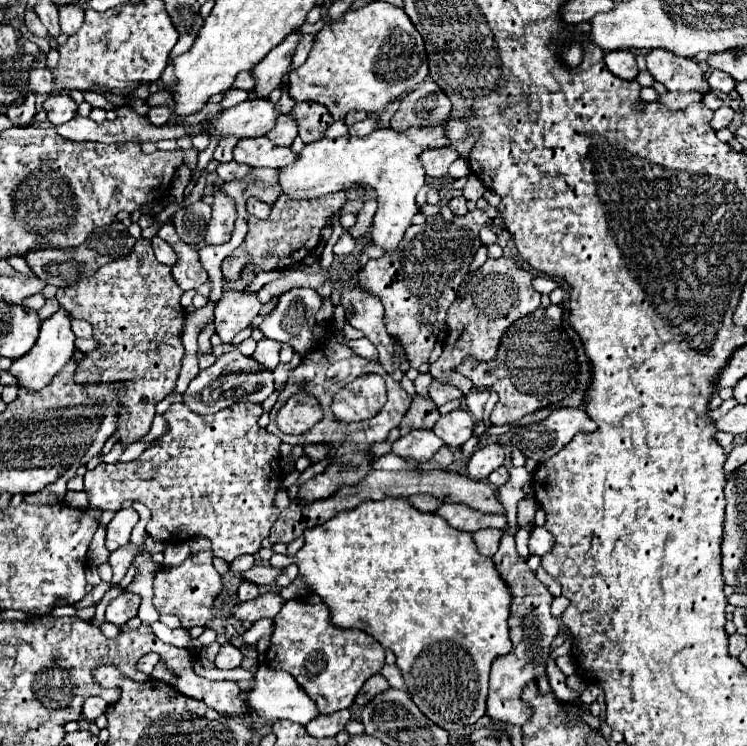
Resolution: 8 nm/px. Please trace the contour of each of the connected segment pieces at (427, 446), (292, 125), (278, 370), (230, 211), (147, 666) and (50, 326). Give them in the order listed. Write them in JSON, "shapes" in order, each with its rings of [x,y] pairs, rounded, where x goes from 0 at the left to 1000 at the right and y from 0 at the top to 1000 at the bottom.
{"shapes":[[[[558,575],[526,594],[526,607],[539,615],[556,615],[558,621],[572,621],[590,602],[593,591],[580,583],[580,578]]],[[[373,154],[368,170],[357,178],[357,184],[368,192],[368,194],[382,194],[387,197],[392,192],[392,186],[398,184],[398,165],[392,162],[390,154]]],[[[373,487],[371,492],[364,497],[365,504],[367,504],[367,513],[368,513],[368,520],[372,527],[375,527],[380,519],[382,515],[387,507],[387,499],[394,495],[391,493],[390,487]]],[[[288,253],[285,264],[288,264],[288,269],[282,275],[285,291],[277,304],[274,326],[277,328],[296,328],[309,320],[315,294],[317,294],[317,277],[315,277],[315,269],[309,264],[304,264],[296,253]]],[[[197,875],[197,878],[191,878],[191,881],[183,886],[183,897],[199,905],[199,902],[205,899],[205,894],[213,889],[213,883],[216,883],[216,881],[213,881],[210,875]]],[[[79,414],[76,420],[71,420],[66,428],[60,428],[55,433],[55,446],[52,446],[52,454],[47,460],[47,465],[17,484],[17,489],[12,492],[12,500],[23,508],[23,516],[25,519],[36,519],[36,521],[58,521],[74,503],[76,497],[98,479],[100,473],[100,449],[95,444],[95,425],[90,422],[87,414]]]]}

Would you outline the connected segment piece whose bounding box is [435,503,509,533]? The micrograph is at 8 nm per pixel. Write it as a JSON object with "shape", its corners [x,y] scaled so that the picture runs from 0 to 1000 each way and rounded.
{"shape":[[[596,674],[588,677],[588,682],[582,685],[588,693],[593,693],[606,709],[614,712],[639,712],[639,709],[649,709],[649,706],[663,706],[663,709],[681,709],[681,701],[676,696],[676,690],[649,690],[641,685],[633,685],[631,680],[622,677],[609,677],[609,674]]]}

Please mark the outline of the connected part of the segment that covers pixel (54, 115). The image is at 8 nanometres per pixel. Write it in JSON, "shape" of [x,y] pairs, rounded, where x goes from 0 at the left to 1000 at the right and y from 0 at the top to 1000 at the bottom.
{"shape":[[[68,127],[58,135],[58,146],[68,168],[84,168],[103,154],[103,138],[90,127]]]}

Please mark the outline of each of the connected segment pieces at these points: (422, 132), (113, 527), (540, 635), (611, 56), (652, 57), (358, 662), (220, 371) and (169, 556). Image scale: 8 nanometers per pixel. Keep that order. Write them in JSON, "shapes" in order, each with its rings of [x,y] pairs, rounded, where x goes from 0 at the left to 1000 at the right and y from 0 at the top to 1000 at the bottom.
{"shapes":[[[[598,162],[582,170],[550,170],[545,176],[505,173],[491,184],[454,184],[430,186],[408,194],[400,213],[373,227],[373,243],[379,259],[392,267],[419,267],[446,256],[462,256],[478,245],[489,245],[505,256],[505,286],[499,294],[499,323],[515,336],[526,336],[539,320],[542,307],[550,302],[550,291],[561,286],[556,272],[558,256],[569,248],[569,227],[561,216],[566,200],[590,200],[604,194],[596,184]]],[[[178,680],[159,682],[141,709],[143,712],[143,736],[154,739],[157,733],[170,731],[175,709],[183,704],[183,698],[186,698],[186,690]]],[[[676,714],[668,725],[668,739],[660,744],[660,755],[671,773],[679,779],[684,795],[687,795],[687,814],[681,827],[681,849],[687,873],[676,881],[665,881],[657,894],[657,913],[655,913],[655,937],[652,937],[652,958],[657,964],[684,969],[684,972],[700,972],[711,953],[697,940],[697,926],[705,913],[716,913],[730,902],[730,886],[735,881],[735,865],[743,857],[743,851],[751,843],[748,830],[738,824],[738,806],[740,798],[735,790],[716,773],[716,768],[708,763],[705,752],[700,752],[689,739],[689,720]]],[[[815,68],[815,71],[810,71],[810,87],[815,90],[815,95],[821,101],[826,101],[829,106],[837,106],[837,109],[847,109],[855,98],[853,84],[850,84],[850,74],[845,68]]],[[[874,66],[863,79],[871,103],[890,114],[893,122],[933,122],[938,127],[952,122],[949,111],[941,106],[938,90],[928,79],[906,76],[890,66]]],[[[398,803],[384,806],[368,827],[363,867],[355,875],[360,894],[379,897],[395,908],[400,921],[422,940],[430,958],[467,950],[486,916],[515,891],[515,867],[497,851],[478,843],[451,843],[440,832],[440,816],[432,808],[411,811]]],[[[312,468],[309,473],[296,476],[288,489],[282,489],[280,495],[269,497],[250,519],[250,524],[245,527],[248,532],[248,543],[266,554],[266,556],[282,556],[299,546],[304,546],[307,540],[315,538],[336,538],[336,540],[352,540],[363,527],[365,527],[365,505],[363,500],[355,500],[355,492],[347,492],[347,487],[341,487],[341,481],[328,479],[320,468]]],[[[240,728],[240,731],[224,731],[218,757],[221,757],[221,760],[234,760],[234,757],[245,755],[245,752],[248,752],[253,744],[256,744],[256,739],[253,739],[253,731],[250,731],[250,728]]]]}

